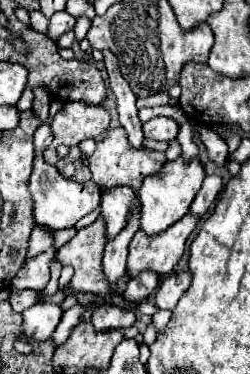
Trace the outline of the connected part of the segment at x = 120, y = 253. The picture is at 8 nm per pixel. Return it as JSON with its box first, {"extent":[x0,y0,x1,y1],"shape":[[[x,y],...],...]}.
{"extent":[102,201,140,291],"shape":[[[136,201],[136,209],[134,209],[134,215],[130,215],[128,219],[128,225],[120,231],[120,235],[110,241],[106,245],[106,251],[104,251],[104,259],[102,259],[102,271],[104,271],[104,277],[108,277],[108,285],[112,291],[116,291],[116,285],[118,281],[124,277],[126,273],[126,255],[128,255],[128,243],[132,239],[132,235],[138,231],[138,211],[140,211],[140,205]]]}

